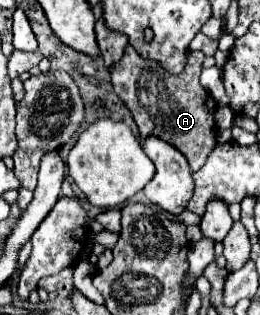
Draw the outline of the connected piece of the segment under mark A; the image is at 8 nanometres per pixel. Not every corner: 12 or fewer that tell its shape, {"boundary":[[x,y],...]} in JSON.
{"boundary":[[124,47],[114,91],[192,171],[216,145],[202,51],[178,77]]}

